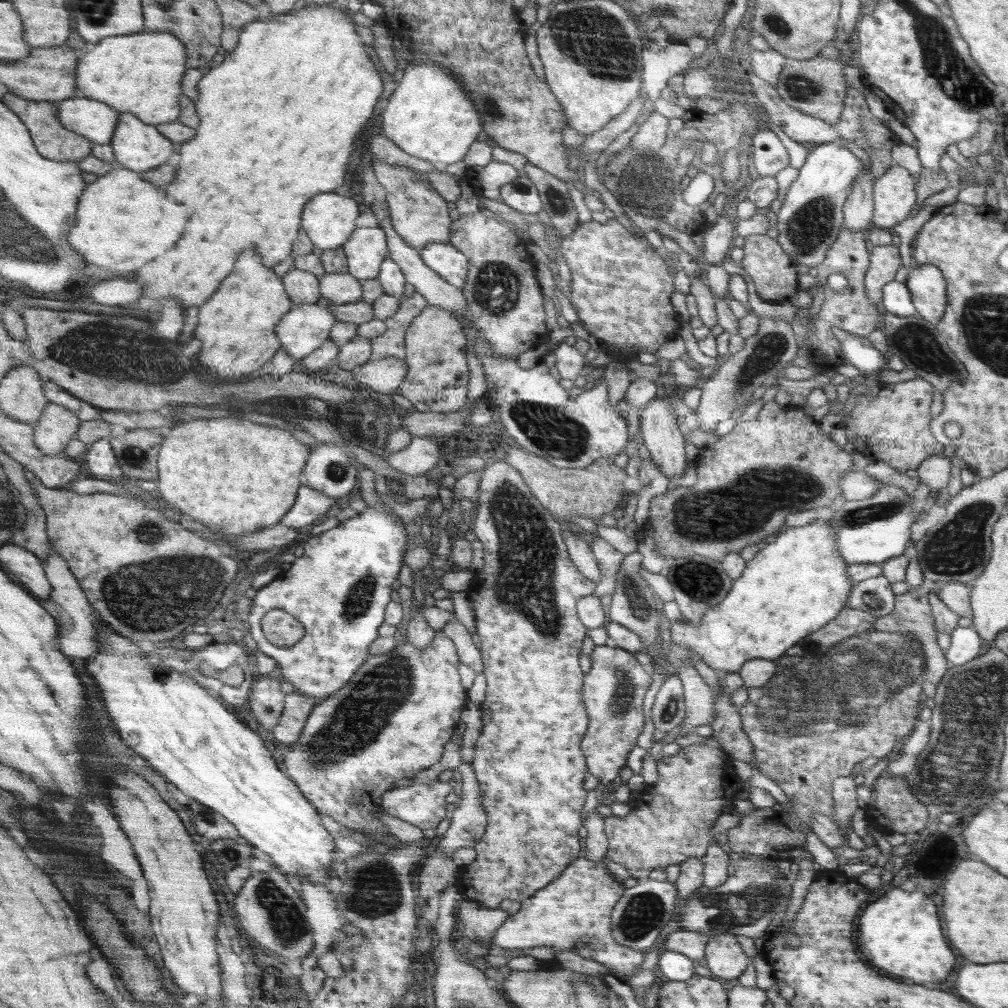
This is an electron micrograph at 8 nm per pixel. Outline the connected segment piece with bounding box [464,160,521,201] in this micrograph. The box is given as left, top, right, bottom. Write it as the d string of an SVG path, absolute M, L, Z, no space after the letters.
M493 160L486 166L468 168L464 179L468 181L477 196L482 195L500 201L500 188L519 177L520 173L521 171L511 166L511 164Z

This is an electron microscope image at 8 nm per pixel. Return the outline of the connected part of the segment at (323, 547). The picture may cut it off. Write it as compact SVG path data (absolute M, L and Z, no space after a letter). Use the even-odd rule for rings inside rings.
M363 505L352 519L310 537L302 545L304 554L296 558L292 568L282 576L278 574L270 584L260 588L252 599L248 616L248 633L257 642L257 651L270 656L278 663L276 674L283 681L294 685L295 691L313 698L316 703L347 686L360 667L368 660L368 648L379 638L379 629L384 624L384 608L390 604L392 582L400 572L402 554L406 554L406 531L397 514L388 514ZM272 609L282 609L304 626L304 637L289 647L280 647L267 642L262 631L261 619Z

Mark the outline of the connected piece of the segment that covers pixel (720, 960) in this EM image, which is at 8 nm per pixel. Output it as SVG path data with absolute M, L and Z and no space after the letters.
M734 934L710 936L705 948L705 959L710 972L728 985L735 982L750 962Z

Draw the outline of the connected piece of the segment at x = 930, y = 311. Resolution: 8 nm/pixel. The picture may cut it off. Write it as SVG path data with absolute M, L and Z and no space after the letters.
M919 264L917 268L910 269L905 285L911 292L916 312L935 325L942 318L947 305L947 284L942 272L934 264Z

